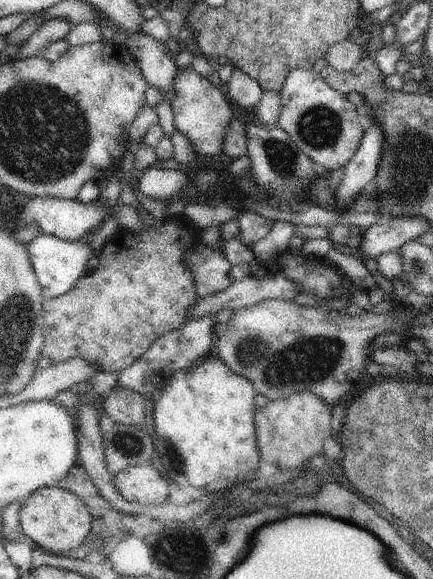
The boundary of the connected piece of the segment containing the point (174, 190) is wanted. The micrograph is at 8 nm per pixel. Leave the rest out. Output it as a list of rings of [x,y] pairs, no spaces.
[[[154,166],[145,169],[139,179],[133,179],[135,189],[143,197],[161,201],[174,198],[189,182],[188,175],[179,170],[157,169]]]

